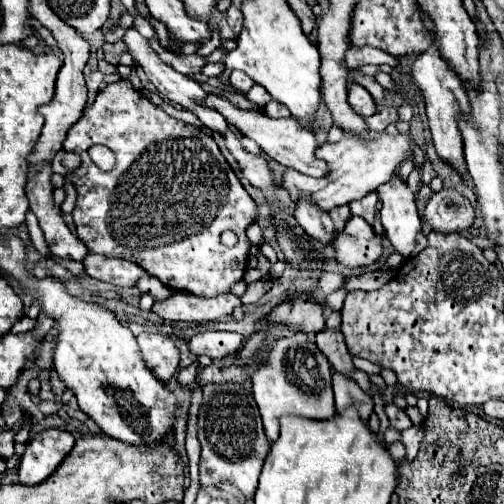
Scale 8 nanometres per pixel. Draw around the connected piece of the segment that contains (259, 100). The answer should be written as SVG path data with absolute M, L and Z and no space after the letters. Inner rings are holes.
M254 84L254 86L248 90L246 98L248 98L250 102L254 102L254 104L260 104L260 106L266 106L266 104L272 100L272 96L266 94L266 90L264 90L260 84Z

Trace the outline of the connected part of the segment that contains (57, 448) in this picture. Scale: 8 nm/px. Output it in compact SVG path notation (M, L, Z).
M58 428L42 430L30 438L18 466L20 484L34 486L44 482L62 464L74 442L76 438L70 432Z

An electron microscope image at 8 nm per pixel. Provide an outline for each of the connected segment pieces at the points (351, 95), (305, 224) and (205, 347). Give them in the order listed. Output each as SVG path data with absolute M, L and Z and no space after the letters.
M352 84L348 90L348 102L350 106L360 112L362 116L372 116L376 114L376 102L372 100L370 92L366 88L362 88L360 84Z
M308 198L298 200L298 206L294 210L294 218L310 238L322 242L324 246L332 244L332 240L334 240L334 222L330 220L328 212L312 206L312 202Z
M200 332L188 340L192 354L206 354L212 360L224 358L242 346L244 338L236 332Z

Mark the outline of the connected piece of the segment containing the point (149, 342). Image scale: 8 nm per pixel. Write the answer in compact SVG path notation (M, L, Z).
M140 334L138 346L150 370L156 372L156 376L162 382L168 382L174 376L180 362L180 352L172 338L164 334Z

